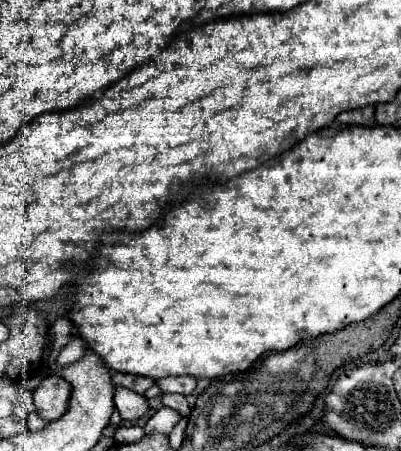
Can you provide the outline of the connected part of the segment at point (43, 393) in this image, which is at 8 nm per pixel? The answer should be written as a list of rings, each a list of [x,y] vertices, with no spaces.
[[[46,376],[40,386],[34,390],[34,402],[38,408],[38,416],[54,422],[68,410],[68,400],[72,394],[72,386],[60,376]]]

